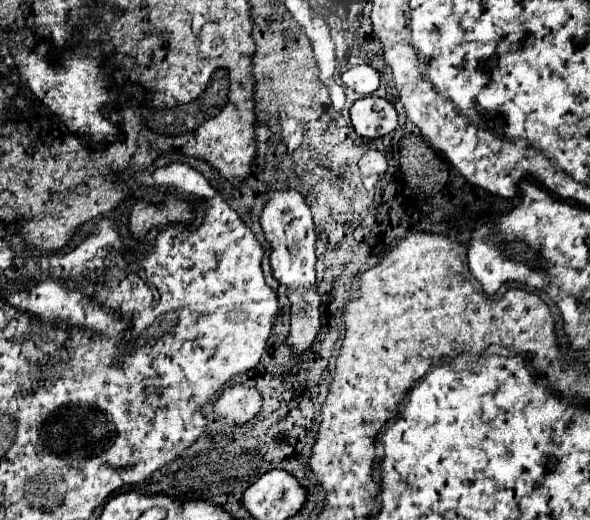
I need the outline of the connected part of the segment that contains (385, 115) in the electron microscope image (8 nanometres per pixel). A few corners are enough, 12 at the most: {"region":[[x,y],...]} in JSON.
{"region":[[358,99],[350,115],[356,133],[380,139],[398,125],[394,105]]}

